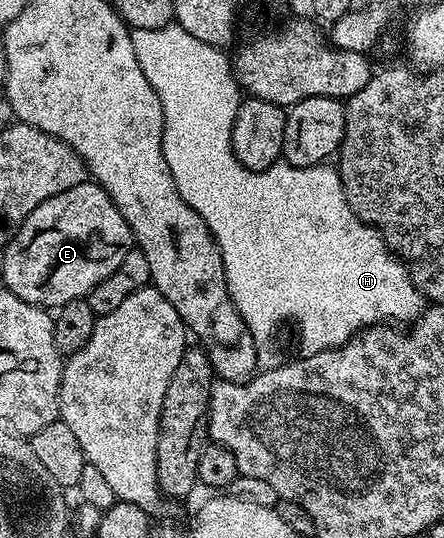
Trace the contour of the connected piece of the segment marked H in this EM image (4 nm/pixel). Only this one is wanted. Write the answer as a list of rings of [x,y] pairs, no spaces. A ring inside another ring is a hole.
[[[175,21],[167,23],[162,29],[131,28],[130,46],[134,49],[136,63],[142,65],[144,79],[150,81],[152,93],[158,97],[160,102],[160,118],[162,120],[160,153],[168,166],[168,174],[174,177],[176,192],[182,197],[184,206],[189,207],[192,212],[200,216],[200,222],[208,226],[208,232],[216,240],[216,248],[220,251],[220,256],[222,257],[228,292],[242,317],[242,321],[246,321],[246,329],[250,329],[250,337],[254,337],[256,362],[261,368],[278,367],[282,362],[280,351],[276,348],[276,330],[283,323],[296,323],[296,339],[300,342],[299,354],[305,356],[340,347],[346,341],[353,339],[365,327],[374,327],[387,323],[392,325],[411,325],[424,314],[426,300],[421,295],[420,290],[413,285],[412,279],[408,275],[406,268],[404,268],[403,263],[385,245],[384,238],[370,224],[363,223],[354,213],[354,209],[348,207],[344,186],[340,180],[340,172],[335,166],[295,167],[289,163],[277,161],[264,171],[251,171],[241,165],[232,148],[232,130],[234,129],[236,114],[242,102],[242,88],[236,82],[229,56],[224,56],[225,52],[221,48],[206,45],[206,41],[198,41],[198,37],[194,37],[191,33],[186,33],[186,29],[182,29]]]

